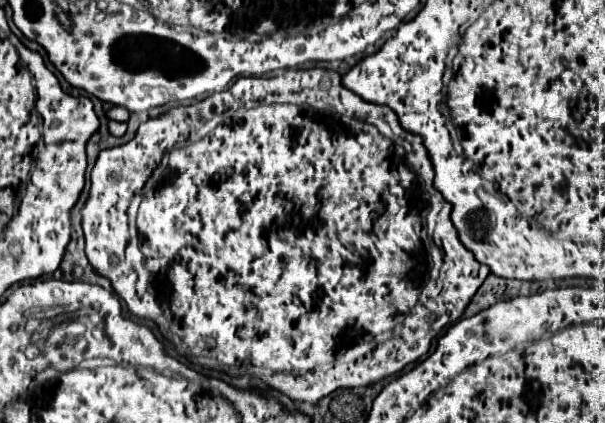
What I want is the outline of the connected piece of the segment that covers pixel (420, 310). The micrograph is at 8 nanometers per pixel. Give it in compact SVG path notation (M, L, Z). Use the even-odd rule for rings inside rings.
M316 67L316 69L289 70L282 75L272 78L242 77L238 78L228 90L214 93L213 95L210 95L208 99L204 99L204 101L200 101L200 103L196 103L196 105L188 105L188 107L184 107L184 105L180 105L180 107L172 107L172 109L168 109L166 113L162 113L162 115L158 115L158 117L150 117L148 121L144 121L144 123L138 127L138 131L136 131L136 135L134 135L134 141L128 141L128 143L124 143L124 145L104 149L99 153L91 172L90 193L88 193L88 199L86 199L84 207L82 207L82 231L84 231L84 239L86 239L86 257L88 257L90 265L94 267L94 271L96 271L98 275L102 275L102 277L110 279L110 283L112 283L114 291L116 291L116 293L118 293L118 295L126 301L128 311L130 311L132 315L136 315L136 317L140 317L140 319L152 319L152 321L156 321L156 323L160 325L160 331L162 334L167 333L170 323L170 331L172 331L174 335L178 335L178 337L182 339L182 343L184 343L184 345L188 345L190 355L192 355L194 359L204 359L204 363L202 363L204 367L208 367L208 369L216 369L216 371L224 371L224 373L228 373L230 375L248 375L253 378L262 379L262 381L266 381L266 385L268 385L268 387L272 387L272 389L276 389L276 391L280 391L280 393L288 395L292 401L300 401L300 403L318 403L320 399L328 397L328 395L330 395L330 393L334 393L336 389L350 389L350 387L364 387L364 385L372 385L372 383L376 383L376 381L380 381L380 379L384 379L384 377L388 377L388 375L394 375L394 373L402 371L408 363L412 363L412 361L420 359L420 357L422 357L422 353L406 353L406 351L404 351L404 347L430 347L430 345L432 345L432 339L434 339L434 337L436 337L436 335L438 335L438 333L440 333L446 325L450 325L450 323L454 323L456 319L460 319L460 317L462 317L462 313L464 313L464 309L468 307L468 303L472 301L474 293L480 289L480 285L482 285L482 283L484 283L484 279L488 277L490 267L486 267L486 265L478 263L478 261L474 259L472 251L466 251L466 247L464 247L464 245L462 245L462 241L458 239L458 231L454 229L454 223L452 223L452 219L450 219L452 205L450 205L448 201L444 201L442 193L434 187L434 183L432 183L432 181L434 181L434 167L432 167L432 161L430 161L430 157L428 157L428 151L426 151L426 147L424 147L424 143L422 143L422 137L418 137L418 135L414 135L414 133L404 131L404 129L402 129L402 125L398 123L398 117L394 115L394 111L390 111L390 107L386 107L386 105L376 105L376 103L368 103L368 101L364 101L362 97L354 95L350 89L346 89L346 87L342 85L342 77L340 77L340 73L336 73L336 71L332 71L332 69L320 69L320 67ZM256 101L260 101L260 105L258 105L258 107L244 109L244 103L256 103ZM346 113L348 113L348 115L358 115L358 117L362 117L362 119L366 119L368 115L374 115L374 113L384 115L384 119L386 119L386 123L392 127L394 135L398 135L398 137L402 137L402 139L406 139L406 137L408 137L408 141L410 141L410 145L412 145L410 163L414 165L414 171L412 171L412 169L408 169L406 155L404 155L404 149L402 149L402 147L394 145L394 141L390 141L388 137L384 137L384 135L382 135L382 133L380 133L374 125L370 125L370 123L366 123L366 121L362 121L362 119L344 117ZM172 141L176 141L176 145L184 145L184 147L172 147L172 149L170 149L166 175L162 177L162 181L160 181L154 189L150 189L148 193L144 193L144 195L142 195L140 211L138 211L138 217L136 217L138 235L140 235L140 239L142 239L140 249L142 249L142 253L144 253L144 269L148 271L150 281L154 281L154 283L150 283L150 285L152 285L152 289L154 289L154 293L156 293L156 301L158 301L158 303L156 303L156 301L154 301L154 297L146 291L146 275L144 275L144 271L142 271L142 273L138 273L138 271L136 271L134 267L130 267L130 265L126 263L126 259L124 259L124 249L126 249L126 243L128 243L128 217L126 217L126 207L128 207L128 203L130 203L132 195L144 187L146 179L148 179L148 177L150 177L150 173L152 173L152 167L156 167L156 163L158 163L158 161L162 159L162 155L166 153L166 151L164 151L164 149L166 149L166 145L170 147L170 145L172 145ZM414 173L416 173L416 175L418 175L418 177L426 183L426 189L428 189L428 193L430 193L430 201L428 201L428 195L424 193L424 189L422 189L422 187L418 187L418 179L416 179L416 175L414 175ZM430 203L432 203L432 215L430 215L430 223L428 223L428 227L430 227L432 237L436 237L436 241L438 241L438 243L440 243L440 247L444 249L444 265L442 265L442 271L440 271L440 277L438 277L436 295L432 295L432 299L429 299L429 301L428 297L426 297L424 301L421 301L420 293L422 293L422 285L420 285L420 281L428 279L428 277L424 275L424 273L428 271L428 265L426 265L428 253L426 253L426 249L432 245L432 239L430 239L430 235L428 235L428 231L426 231L426 215L428 215L428 211L430 211ZM158 305L162 307L164 317L168 319L167 325L162 325L162 315L160 315L160 307L158 307ZM386 331L390 331L390 333L388 333L388 337L386 337L386 341L390 341L390 339L398 339L398 343L400 343L398 347L394 347L394 343L380 343L380 345L376 345L376 349L374 349L374 351L366 353L364 357L342 357L342 353L346 353L350 347L354 347L354 345L358 345L358 343L374 343L374 339L376 339L378 335L386 333Z

